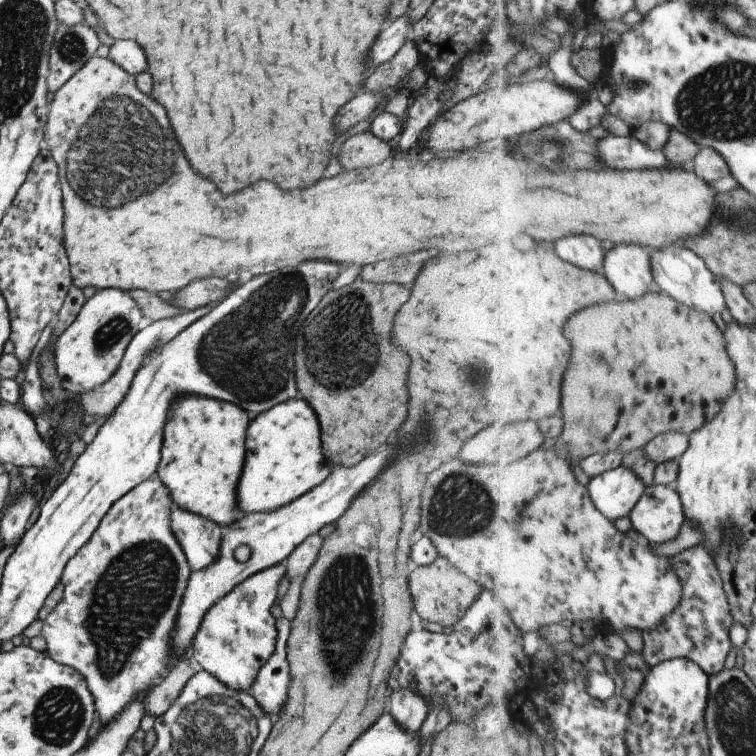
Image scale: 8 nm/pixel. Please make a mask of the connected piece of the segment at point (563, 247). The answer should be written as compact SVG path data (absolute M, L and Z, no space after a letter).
M572 235L555 242L558 254L582 268L596 272L605 272L607 251L602 246L602 241L592 235Z

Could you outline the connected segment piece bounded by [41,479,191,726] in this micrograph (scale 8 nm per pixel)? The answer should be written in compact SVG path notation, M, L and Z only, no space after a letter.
M148 479L116 501L88 542L68 560L62 572L62 600L43 620L41 635L46 639L45 653L64 666L72 666L84 677L103 726L114 722L138 694L150 690L176 664L172 660L172 632L191 570L170 528L172 505L165 484Z

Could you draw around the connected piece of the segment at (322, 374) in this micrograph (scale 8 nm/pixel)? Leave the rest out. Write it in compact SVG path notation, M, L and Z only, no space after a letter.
M355 279L354 282L342 288L331 288L300 326L294 353L296 384L298 393L302 394L302 398L308 402L318 418L322 434L322 452L330 467L354 466L364 456L372 454L382 444L386 444L388 436L396 432L406 420L406 412L408 412L406 378L408 378L410 357L398 346L394 346L390 338L392 338L392 322L395 314L411 294L412 290L401 284L380 284Z

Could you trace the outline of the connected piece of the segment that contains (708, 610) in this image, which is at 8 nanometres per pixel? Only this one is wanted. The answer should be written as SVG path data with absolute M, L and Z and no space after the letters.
M703 543L671 559L676 574L680 575L684 583L683 601L660 626L643 633L644 648L641 654L652 668L675 658L686 657L700 663L708 674L718 674L726 668L726 658L736 647L730 638L730 628L736 620L732 614L723 572L716 564L714 554Z

